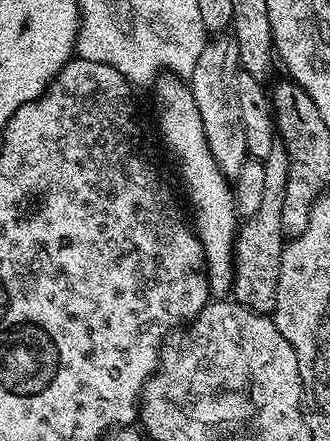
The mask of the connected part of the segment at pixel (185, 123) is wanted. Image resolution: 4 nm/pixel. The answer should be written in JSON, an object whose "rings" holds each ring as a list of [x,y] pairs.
{"rings":[[[163,75],[158,78],[157,86],[159,85],[159,93],[163,96],[163,118],[159,121],[159,129],[163,132],[163,141],[167,144],[167,149],[172,153],[173,156],[179,160],[179,173],[183,176],[183,185],[187,188],[187,197],[191,200],[191,209],[195,212],[195,221],[193,220],[193,228],[197,236],[199,237],[199,242],[201,243],[201,247],[203,248],[203,261],[207,264],[207,283],[210,289],[210,292],[215,295],[227,295],[232,292],[233,286],[235,284],[235,239],[237,236],[237,224],[235,225],[235,221],[237,222],[237,214],[235,207],[235,194],[233,192],[232,182],[225,176],[224,173],[219,169],[219,164],[215,162],[214,155],[211,154],[211,148],[209,147],[209,143],[207,142],[205,135],[205,127],[201,121],[201,111],[197,109],[197,103],[193,99],[193,95],[191,94],[191,86],[188,84],[186,80],[180,79],[175,75]]]}

